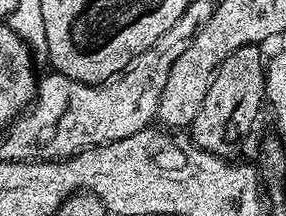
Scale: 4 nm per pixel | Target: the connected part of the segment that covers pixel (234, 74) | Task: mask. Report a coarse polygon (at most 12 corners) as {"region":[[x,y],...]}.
{"region":[[228,53],[188,134],[230,159],[263,110],[267,60]]}

